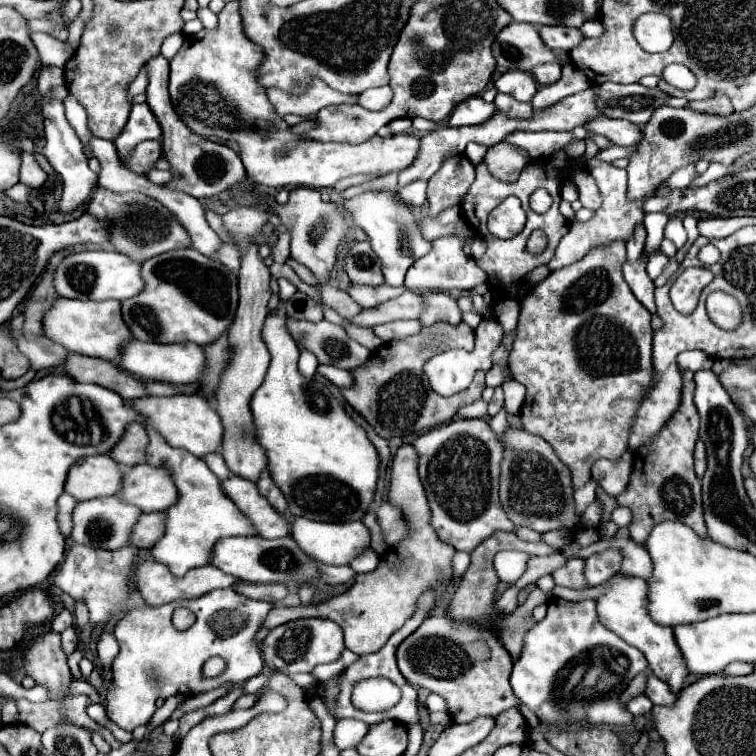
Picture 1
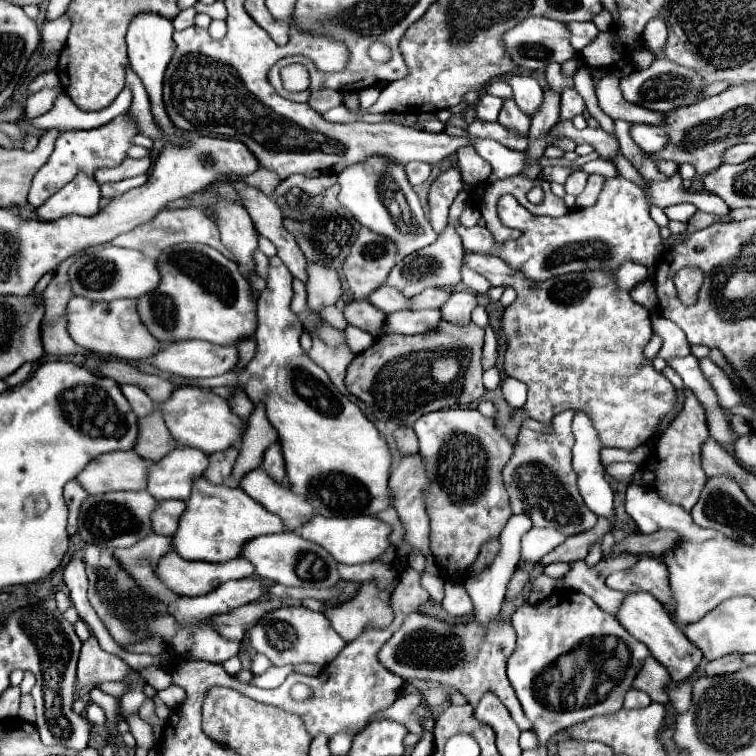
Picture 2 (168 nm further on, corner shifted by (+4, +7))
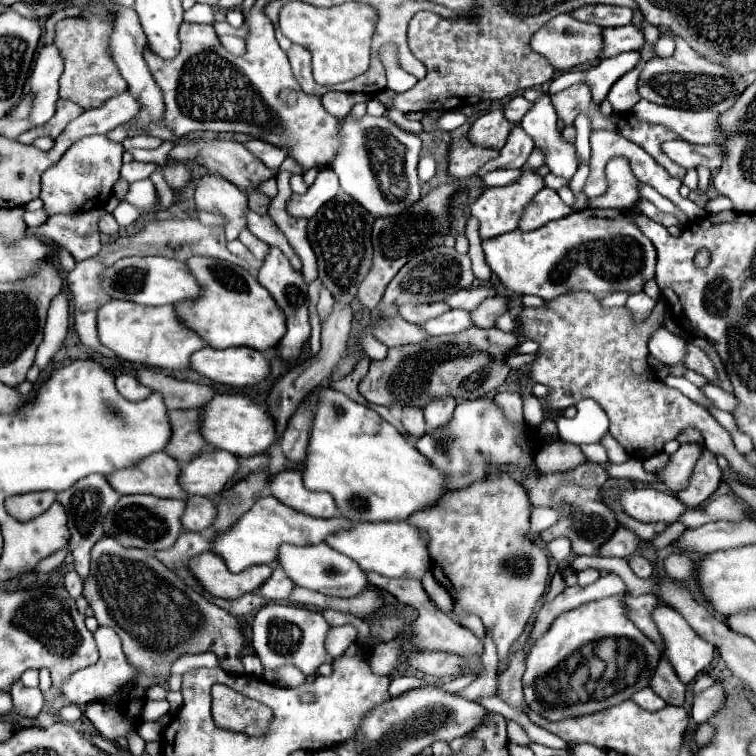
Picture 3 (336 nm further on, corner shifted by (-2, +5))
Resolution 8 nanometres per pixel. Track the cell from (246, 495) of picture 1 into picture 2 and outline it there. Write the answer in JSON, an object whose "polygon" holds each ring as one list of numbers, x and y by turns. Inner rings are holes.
{"polygon":[[261,468,245,474,239,486,265,510,277,514,285,522,285,532,295,532,313,516,313,506,305,498,293,494,289,486,273,482]]}

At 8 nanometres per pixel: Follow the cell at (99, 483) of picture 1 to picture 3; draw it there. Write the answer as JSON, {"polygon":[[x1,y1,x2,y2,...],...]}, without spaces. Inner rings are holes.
{"polygon":[[157,452,145,458,135,468,117,470,107,478,119,494,143,492,143,494,153,494,163,498,187,500,189,494,179,484,179,472,181,472,179,462,173,456,165,452]]}

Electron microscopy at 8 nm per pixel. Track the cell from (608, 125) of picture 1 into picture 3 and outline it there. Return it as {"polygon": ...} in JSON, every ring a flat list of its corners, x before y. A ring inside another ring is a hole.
{"polygon":[[671,140,663,144,663,152,677,162,679,166,691,170,697,166,705,166,709,170,717,170,723,162,723,152,715,144,711,146,695,146,685,140]]}

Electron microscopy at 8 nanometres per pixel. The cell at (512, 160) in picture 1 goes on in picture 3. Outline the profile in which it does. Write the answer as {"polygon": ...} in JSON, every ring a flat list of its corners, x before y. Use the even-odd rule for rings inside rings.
{"polygon":[[467,136,451,140,449,146,449,176,453,178,469,178,473,176,485,162,493,160,499,152,493,148,481,148,469,142]]}

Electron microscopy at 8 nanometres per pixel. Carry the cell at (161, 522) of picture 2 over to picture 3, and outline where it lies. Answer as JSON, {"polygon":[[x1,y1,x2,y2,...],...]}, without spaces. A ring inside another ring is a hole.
{"polygon":[[191,496,183,514,183,528,189,532,205,532,217,516,217,506,207,496]]}

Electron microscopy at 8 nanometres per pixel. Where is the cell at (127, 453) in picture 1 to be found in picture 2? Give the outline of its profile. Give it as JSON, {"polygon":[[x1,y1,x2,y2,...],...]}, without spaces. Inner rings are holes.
{"polygon":[[155,408,153,414,139,418,139,438,137,438,137,446,133,448,135,454,139,454,141,458,155,462,161,460,167,452,171,452,175,448,175,440,169,434,159,408]]}

